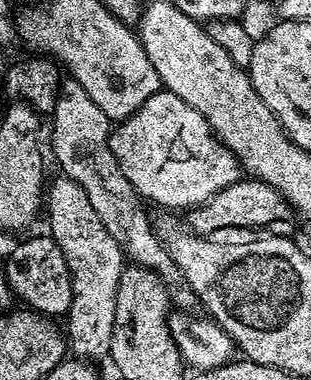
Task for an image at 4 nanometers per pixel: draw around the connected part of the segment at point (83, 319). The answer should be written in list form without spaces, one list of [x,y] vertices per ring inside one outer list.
[[[56,174],[53,180],[51,177],[46,188],[46,216],[47,212],[47,231],[58,250],[62,250],[62,258],[66,258],[72,283],[72,301],[66,313],[67,343],[77,357],[99,361],[99,356],[107,357],[110,353],[116,291],[126,266],[124,250],[118,241],[110,238],[110,230],[102,226],[102,218],[98,218],[98,210],[90,206],[86,190],[66,175]]]

